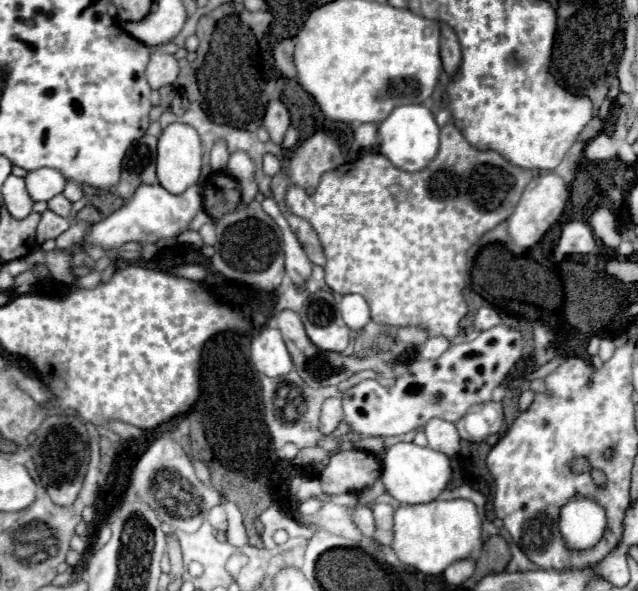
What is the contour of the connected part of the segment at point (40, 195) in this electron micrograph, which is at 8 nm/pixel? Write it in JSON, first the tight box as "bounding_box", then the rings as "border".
{"bounding_box":[26,168,66,202],"border":[[[38,168],[26,174],[26,188],[34,202],[48,202],[66,186],[66,178],[54,168]]]}

